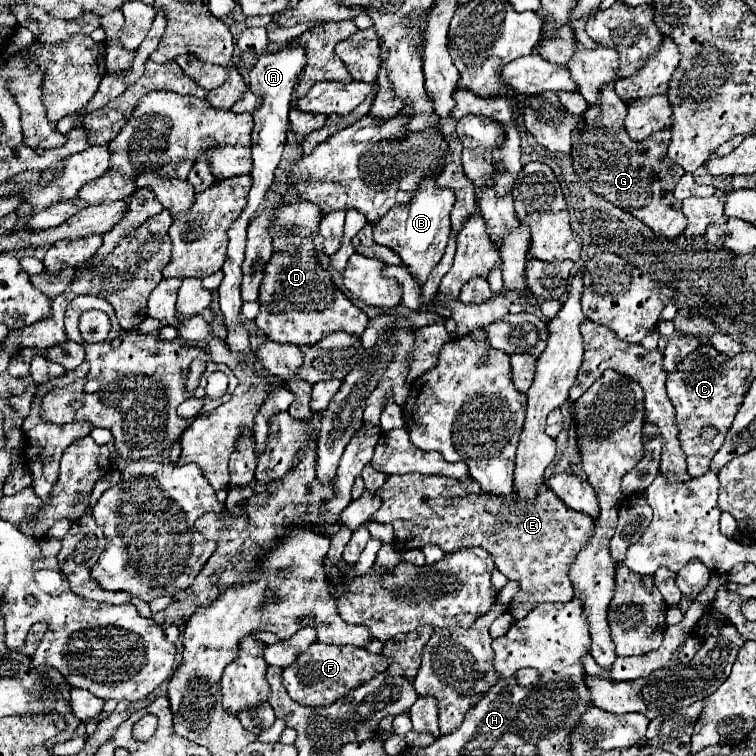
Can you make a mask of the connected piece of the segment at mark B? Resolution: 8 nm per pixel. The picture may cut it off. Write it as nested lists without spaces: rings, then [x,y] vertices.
[[[432,167],[430,173],[418,183],[418,189],[408,203],[394,205],[392,211],[388,211],[380,221],[372,223],[374,241],[378,245],[394,249],[404,265],[408,265],[414,279],[418,279],[418,283],[424,283],[428,273],[442,259],[450,235],[450,211],[454,205],[454,191],[450,187],[438,187],[436,179],[438,171],[436,167]]]

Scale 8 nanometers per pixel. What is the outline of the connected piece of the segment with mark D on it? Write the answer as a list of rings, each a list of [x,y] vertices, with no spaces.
[[[310,237],[302,239],[298,251],[274,251],[264,269],[260,285],[260,313],[256,317],[258,329],[278,343],[310,345],[318,343],[332,331],[346,331],[362,335],[368,315],[356,307],[332,281],[332,275],[318,267],[316,249]]]

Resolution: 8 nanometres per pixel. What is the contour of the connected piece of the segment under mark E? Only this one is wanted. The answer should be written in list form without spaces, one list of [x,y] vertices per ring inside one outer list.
[[[390,475],[378,489],[378,495],[382,497],[382,507],[372,515],[372,521],[390,523],[394,527],[394,547],[398,551],[420,549],[428,543],[438,545],[444,553],[464,547],[486,549],[492,555],[496,567],[508,579],[516,579],[520,583],[518,593],[508,605],[508,611],[514,615],[514,619],[524,619],[540,603],[566,603],[574,597],[574,589],[568,579],[568,567],[580,547],[590,539],[594,521],[588,515],[566,507],[556,495],[552,495],[552,491],[548,491],[546,485],[532,503],[516,503],[516,497],[500,501],[494,495],[484,493],[472,479],[468,479],[468,483],[452,483],[452,479],[436,479],[436,475]]]

